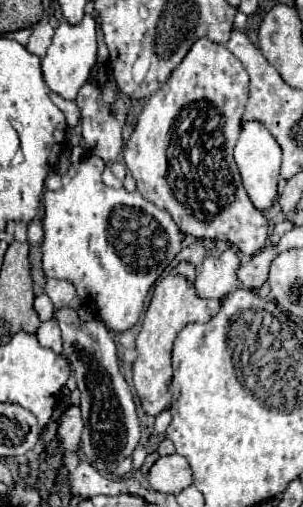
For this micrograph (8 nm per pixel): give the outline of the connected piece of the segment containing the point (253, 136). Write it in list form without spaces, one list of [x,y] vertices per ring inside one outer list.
[[[246,122],[242,126],[238,144],[234,148],[234,160],[236,166],[240,170],[244,188],[252,200],[252,204],[266,212],[272,208],[274,200],[276,200],[276,186],[278,186],[278,176],[280,176],[280,160],[282,160],[282,150],[278,146],[278,142],[274,142],[274,136],[258,122]]]

